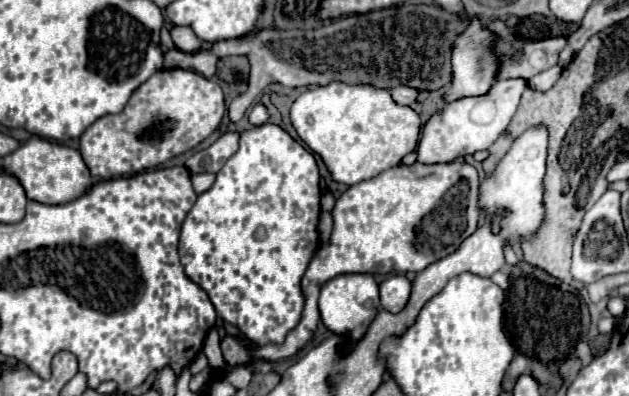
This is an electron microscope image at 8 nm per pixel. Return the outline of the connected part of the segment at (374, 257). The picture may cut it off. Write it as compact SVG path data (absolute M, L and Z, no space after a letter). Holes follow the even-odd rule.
M463 160L451 164L413 166L399 164L371 180L349 186L335 202L331 212L333 232L329 242L321 244L311 258L301 280L305 308L301 322L287 334L283 344L259 346L247 338L227 334L221 340L221 352L227 366L247 366L255 360L278 361L297 354L313 336L319 324L319 288L339 274L405 274L423 272L427 264L449 256L479 226L479 178L477 170ZM445 194L449 200L445 202Z

